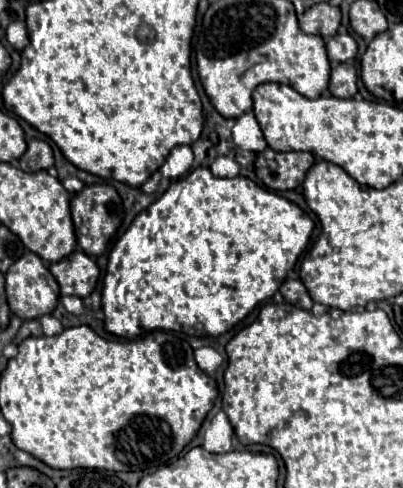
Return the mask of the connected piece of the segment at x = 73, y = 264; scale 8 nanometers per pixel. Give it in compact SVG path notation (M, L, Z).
M79 248L71 252L67 258L51 264L49 270L59 282L61 294L73 294L79 298L89 296L99 278L97 264Z

